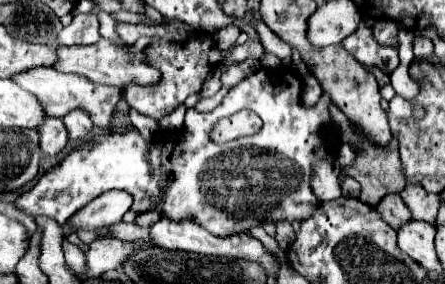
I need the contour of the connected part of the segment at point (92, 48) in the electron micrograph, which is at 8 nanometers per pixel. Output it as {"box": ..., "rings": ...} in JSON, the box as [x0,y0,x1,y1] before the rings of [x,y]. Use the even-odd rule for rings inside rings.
{"box":[53,38,159,88],"rings":[[[101,38],[99,42],[89,44],[89,46],[55,46],[57,62],[53,64],[53,68],[59,72],[75,72],[75,74],[89,78],[91,82],[113,84],[117,88],[123,88],[129,82],[155,84],[155,80],[159,80],[159,72],[155,72],[155,68],[145,64],[143,54],[139,52],[135,56],[129,56],[129,54],[125,54],[125,50],[121,46],[123,46],[123,42],[111,42],[105,38]]]}

